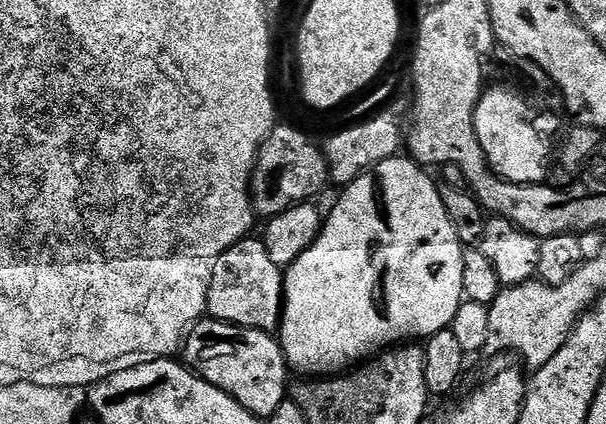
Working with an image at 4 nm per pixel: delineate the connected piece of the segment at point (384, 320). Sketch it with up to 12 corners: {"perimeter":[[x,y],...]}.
{"perimeter":[[390,156],[283,277],[288,369],[450,329],[464,245]]}

